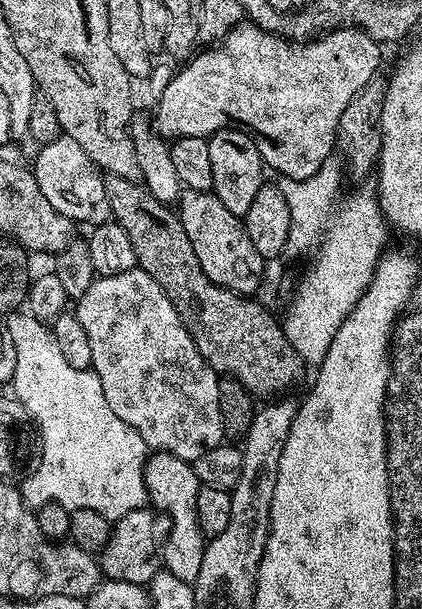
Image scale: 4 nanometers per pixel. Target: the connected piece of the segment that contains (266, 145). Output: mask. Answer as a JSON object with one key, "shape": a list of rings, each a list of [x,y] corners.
{"shape":[[[243,21],[233,27],[221,43],[203,51],[206,52],[195,54],[187,67],[180,68],[167,81],[154,111],[153,130],[162,139],[173,141],[182,137],[205,139],[225,127],[237,127],[254,140],[269,170],[271,167],[287,179],[310,179],[323,170],[326,158],[335,154],[340,113],[344,113],[348,101],[379,74],[383,48],[368,37],[368,33],[354,28],[342,28],[311,41],[295,42],[270,35],[251,22]]]}

